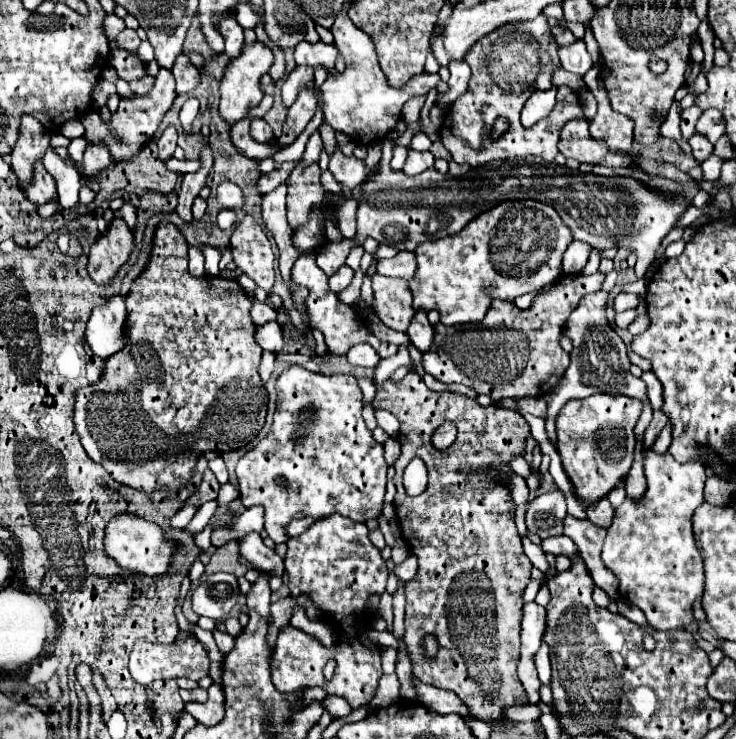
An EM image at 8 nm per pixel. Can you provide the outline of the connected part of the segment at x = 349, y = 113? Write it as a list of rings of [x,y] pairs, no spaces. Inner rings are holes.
[[[349,2],[343,4],[343,8],[339,10],[335,24],[331,26],[331,34],[335,38],[335,46],[339,48],[343,60],[345,60],[345,72],[341,74],[329,74],[327,80],[323,82],[320,92],[314,89],[313,69],[309,66],[296,66],[289,73],[282,87],[282,102],[286,107],[290,107],[295,102],[297,94],[302,86],[312,90],[320,102],[323,109],[323,122],[333,126],[337,132],[345,132],[347,136],[353,136],[353,140],[357,140],[363,146],[381,142],[401,120],[401,110],[403,104],[419,94],[427,94],[431,88],[437,86],[437,82],[441,80],[439,74],[427,74],[421,72],[417,76],[413,76],[411,80],[407,80],[401,88],[393,88],[387,82],[387,76],[383,74],[383,70],[379,68],[377,62],[377,54],[375,48],[369,40],[369,36],[359,30],[347,16],[349,10]]]

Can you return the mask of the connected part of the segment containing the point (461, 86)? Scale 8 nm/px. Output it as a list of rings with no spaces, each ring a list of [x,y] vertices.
[[[463,58],[463,60],[451,60],[451,62],[449,62],[449,72],[451,72],[451,78],[447,80],[449,92],[439,100],[439,106],[441,106],[443,110],[447,110],[447,106],[451,106],[451,102],[453,102],[459,94],[465,92],[465,86],[467,86],[467,82],[469,82],[469,78],[471,78],[471,68],[469,68],[469,64],[467,64],[465,58]]]

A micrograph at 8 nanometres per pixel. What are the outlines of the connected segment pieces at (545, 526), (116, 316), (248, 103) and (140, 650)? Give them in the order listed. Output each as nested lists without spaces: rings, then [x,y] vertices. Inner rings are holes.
[[[555,490],[555,492],[541,494],[535,500],[527,502],[525,524],[529,532],[545,540],[549,536],[563,534],[565,514],[567,514],[567,506],[565,506],[563,492]]]
[[[115,294],[91,310],[85,338],[99,358],[109,358],[123,348],[125,340],[125,298]]]
[[[255,40],[251,44],[243,44],[241,56],[233,58],[227,64],[225,74],[221,78],[221,104],[219,104],[219,112],[221,112],[221,116],[229,124],[233,124],[233,118],[237,118],[237,120],[245,118],[247,112],[261,102],[263,92],[259,88],[259,82],[261,82],[261,76],[267,74],[271,66],[273,66],[273,52],[271,52],[269,46],[265,46],[259,40]]]
[[[189,636],[185,640],[181,640],[177,644],[177,640],[173,644],[149,644],[149,642],[135,642],[133,652],[131,652],[131,660],[129,660],[129,670],[135,682],[149,686],[155,680],[163,680],[163,678],[191,678],[191,680],[201,680],[209,674],[209,656],[203,648],[203,644]]]

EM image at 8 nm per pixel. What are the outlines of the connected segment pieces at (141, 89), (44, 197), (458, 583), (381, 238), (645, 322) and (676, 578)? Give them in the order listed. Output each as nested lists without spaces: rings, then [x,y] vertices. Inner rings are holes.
[[[145,74],[141,80],[131,82],[129,86],[131,86],[131,90],[133,90],[135,94],[143,96],[143,94],[147,94],[147,92],[153,88],[153,84],[155,84],[155,78],[153,78],[153,76],[149,76],[149,74]]]
[[[39,160],[35,162],[33,180],[31,180],[27,186],[23,186],[23,192],[25,192],[25,196],[27,196],[31,202],[35,202],[35,204],[45,204],[47,200],[51,200],[51,198],[57,196],[57,192],[55,192],[55,180],[53,180],[53,176],[45,170],[43,162],[39,162]]]
[[[409,372],[401,382],[387,380],[377,386],[373,408],[389,410],[401,422],[397,440],[401,442],[401,456],[395,462],[395,512],[403,528],[403,540],[411,546],[411,552],[419,558],[419,570],[413,582],[405,584],[405,644],[413,658],[415,676],[435,688],[455,692],[481,720],[501,720],[501,710],[511,704],[525,704],[527,694],[517,678],[519,662],[519,632],[523,616],[523,590],[531,582],[533,564],[523,552],[521,536],[515,528],[515,502],[507,486],[499,480],[485,476],[477,466],[497,468],[507,476],[513,474],[509,462],[517,456],[525,456],[525,440],[531,434],[527,420],[511,410],[493,406],[481,406],[475,399],[457,392],[433,392],[425,386],[417,372]],[[445,422],[453,422],[457,438],[453,446],[437,450],[431,436]],[[419,456],[429,470],[429,484],[423,494],[409,496],[401,486],[403,470],[407,462]],[[421,634],[433,634],[441,642],[441,654],[433,662],[421,658]]]
[[[387,138],[383,142],[383,156],[381,156],[377,172],[369,174],[367,180],[361,184],[361,200],[359,200],[359,208],[357,208],[357,234],[355,234],[355,238],[349,238],[349,240],[343,238],[339,242],[327,242],[317,252],[317,266],[327,276],[335,274],[345,264],[345,260],[349,256],[349,250],[355,248],[355,246],[361,246],[365,242],[365,238],[375,238],[379,244],[387,242],[389,246],[393,246],[397,250],[415,250],[417,244],[421,244],[421,242],[439,240],[439,238],[445,238],[445,236],[451,236],[451,234],[459,232],[475,216],[487,212],[489,208],[497,206],[499,202],[531,198],[531,200],[537,200],[537,202],[551,204],[557,210],[557,214],[563,218],[565,226],[569,226],[569,230],[571,230],[575,240],[587,242],[595,250],[603,248],[603,246],[623,246],[623,248],[635,252],[637,254],[635,274],[637,274],[637,278],[643,278],[647,268],[657,258],[655,252],[661,246],[661,240],[669,234],[671,228],[677,226],[677,222],[681,220],[685,210],[691,206],[691,200],[685,198],[683,194],[671,196],[669,192],[653,190],[653,188],[641,184],[641,180],[631,178],[631,176],[569,174],[565,170],[565,166],[557,166],[557,164],[545,162],[543,158],[533,158],[533,156],[489,162],[485,166],[471,168],[463,176],[441,174],[435,168],[429,168],[429,170],[425,170],[425,172],[421,172],[417,176],[407,176],[405,172],[393,170],[389,166],[389,160],[391,160],[389,146],[393,146],[393,140]]]
[[[641,314],[641,316],[637,316],[631,324],[629,324],[629,332],[633,334],[633,336],[637,336],[637,334],[641,334],[641,332],[645,332],[647,330],[647,326],[649,326],[649,316],[647,314]]]
[[[649,448],[643,458],[643,470],[647,478],[647,492],[637,500],[625,498],[625,502],[619,508],[615,508],[613,524],[607,530],[601,558],[619,580],[619,596],[631,602],[633,606],[641,608],[651,628],[683,630],[695,622],[693,604],[701,600],[705,590],[705,566],[693,538],[691,516],[695,508],[699,508],[705,502],[703,488],[707,480],[707,468],[699,460],[679,464],[669,452],[659,454]]]

